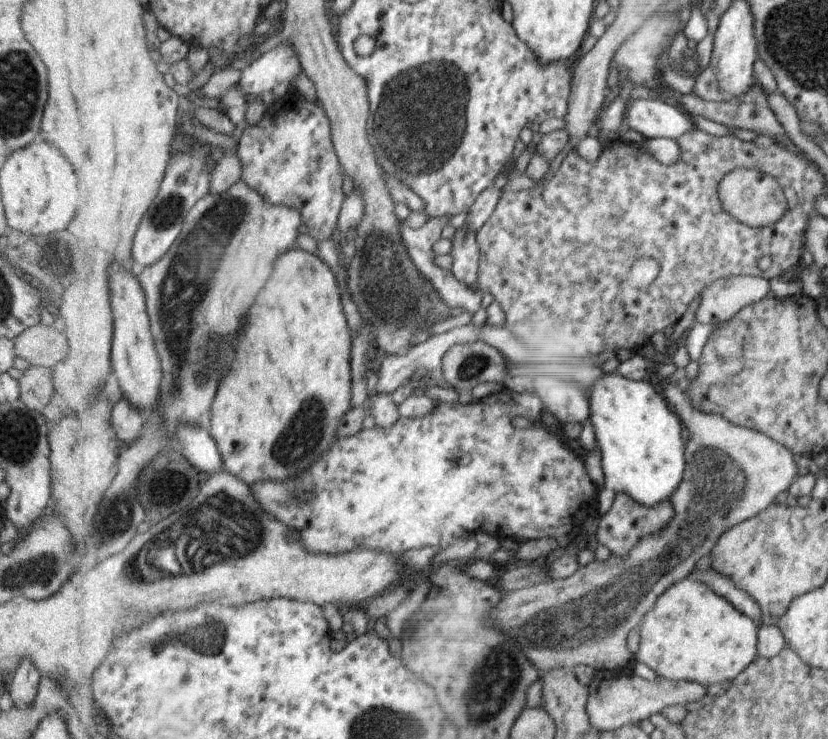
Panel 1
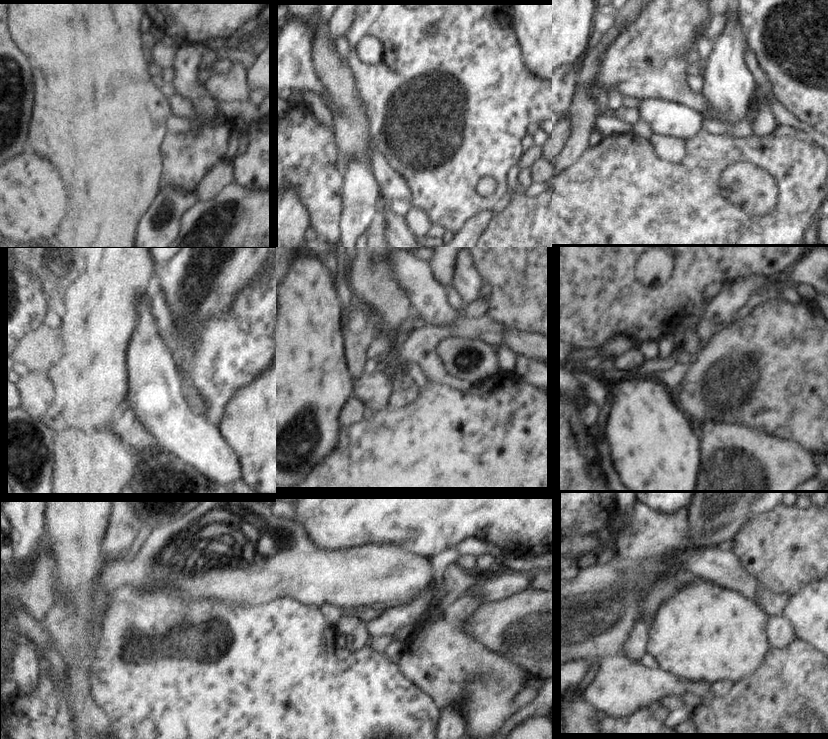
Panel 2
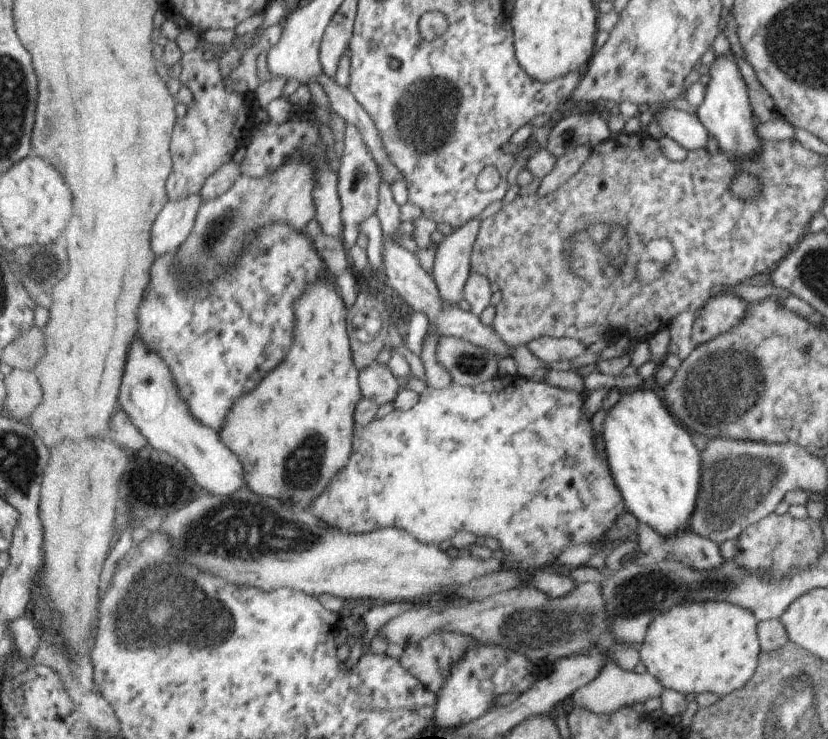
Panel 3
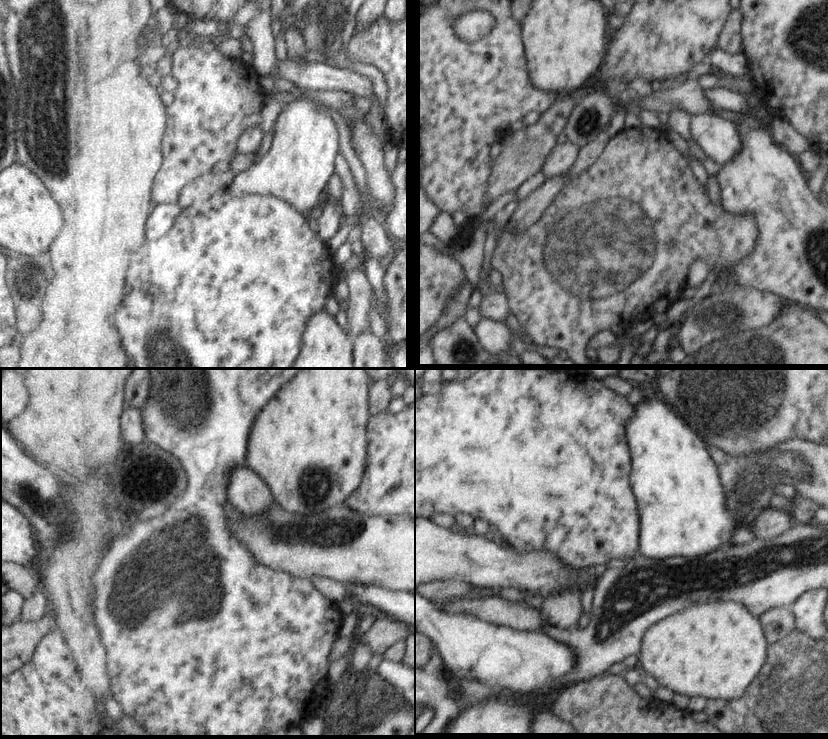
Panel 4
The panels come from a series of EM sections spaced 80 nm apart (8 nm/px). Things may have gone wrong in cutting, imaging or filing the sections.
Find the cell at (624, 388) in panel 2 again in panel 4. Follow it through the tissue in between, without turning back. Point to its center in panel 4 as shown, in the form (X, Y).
(685, 513)

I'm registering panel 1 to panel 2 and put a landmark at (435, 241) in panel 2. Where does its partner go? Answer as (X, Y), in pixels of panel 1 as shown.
(434, 236)

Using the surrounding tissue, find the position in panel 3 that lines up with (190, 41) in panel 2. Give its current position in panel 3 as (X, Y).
(198, 38)

